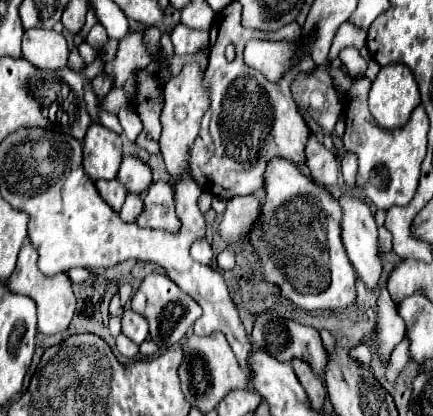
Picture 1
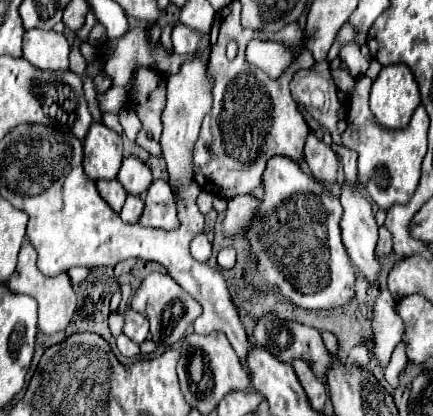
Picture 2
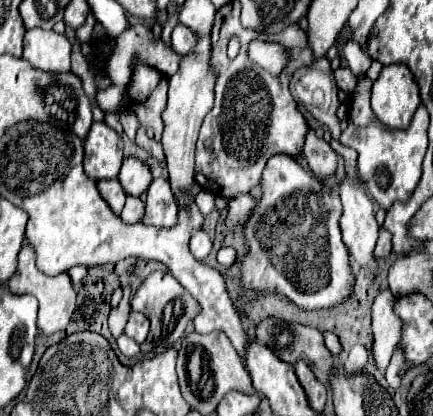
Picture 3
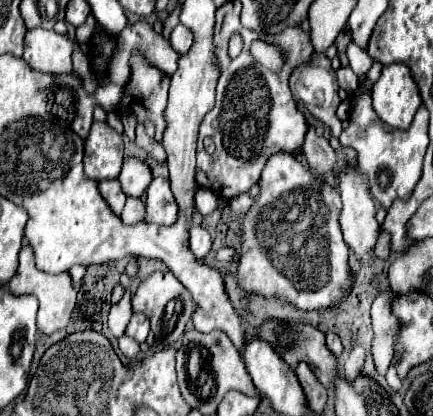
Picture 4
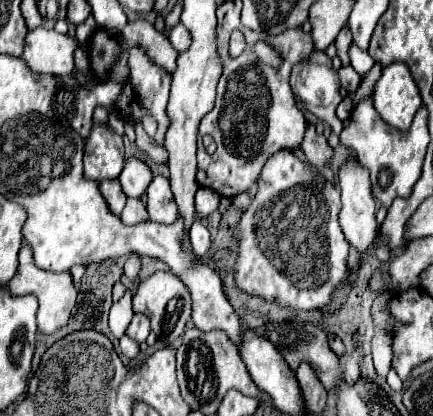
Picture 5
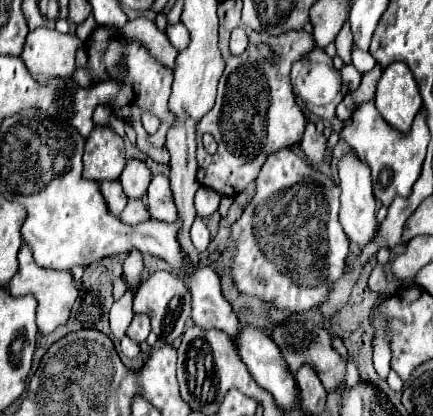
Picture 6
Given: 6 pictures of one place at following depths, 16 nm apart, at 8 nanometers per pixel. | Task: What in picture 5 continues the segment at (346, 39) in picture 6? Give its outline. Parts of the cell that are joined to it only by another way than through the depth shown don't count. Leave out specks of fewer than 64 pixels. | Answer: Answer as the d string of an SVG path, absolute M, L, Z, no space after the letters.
M346 23L342 30L340 30L340 34L336 36L336 40L334 42L337 49L337 55L340 57L343 66L347 66L350 64L348 49L352 42L352 33L348 23Z

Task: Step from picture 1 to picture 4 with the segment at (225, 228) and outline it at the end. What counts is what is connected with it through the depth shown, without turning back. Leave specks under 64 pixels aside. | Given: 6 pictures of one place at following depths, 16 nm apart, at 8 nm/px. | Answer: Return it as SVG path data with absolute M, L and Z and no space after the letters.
M238 194L236 198L230 200L230 208L232 208L232 212L234 212L240 220L242 220L242 216L244 216L244 212L248 212L250 206L252 206L250 194Z

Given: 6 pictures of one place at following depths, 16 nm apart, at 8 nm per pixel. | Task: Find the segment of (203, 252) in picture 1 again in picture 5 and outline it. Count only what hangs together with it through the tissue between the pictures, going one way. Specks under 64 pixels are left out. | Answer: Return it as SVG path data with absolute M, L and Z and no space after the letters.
M196 220L190 228L190 240L192 240L192 246L194 246L194 252L198 256L204 256L210 248L210 232L206 230L204 222L202 220Z

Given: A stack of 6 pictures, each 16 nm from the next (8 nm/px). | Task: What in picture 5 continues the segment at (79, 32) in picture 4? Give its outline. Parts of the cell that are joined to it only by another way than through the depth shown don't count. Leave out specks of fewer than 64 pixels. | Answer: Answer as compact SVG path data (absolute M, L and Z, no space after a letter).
M88 16L86 22L76 28L76 36L80 38L80 42L88 42L88 38L92 36L94 30L96 30L96 20L94 20L94 16Z

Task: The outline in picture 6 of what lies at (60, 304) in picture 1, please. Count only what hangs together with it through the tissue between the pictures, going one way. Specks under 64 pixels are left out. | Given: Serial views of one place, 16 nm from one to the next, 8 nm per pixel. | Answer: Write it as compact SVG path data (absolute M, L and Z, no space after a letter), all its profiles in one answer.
M24 244L18 252L18 260L20 260L20 268L16 272L16 276L10 280L8 290L12 296L26 296L32 294L38 300L38 330L42 334L50 334L54 332L60 324L66 324L70 310L78 298L78 288L74 284L74 278L68 270L50 270L50 268L42 268L34 262L30 248Z

